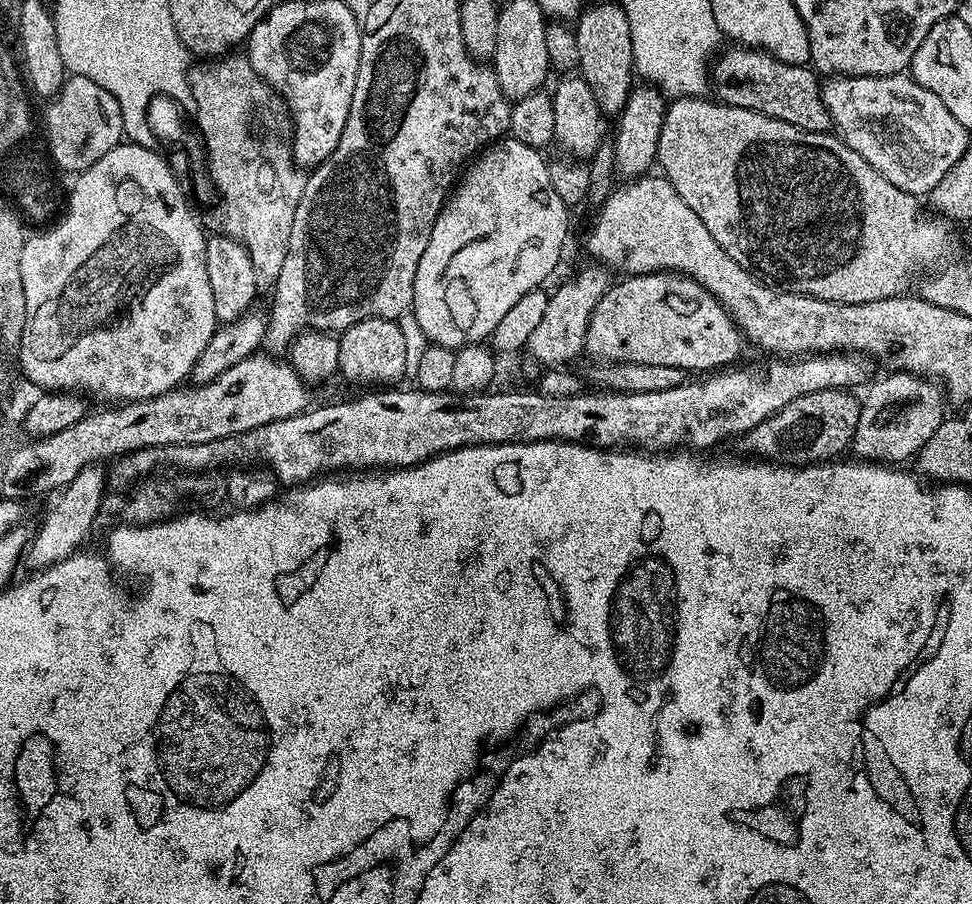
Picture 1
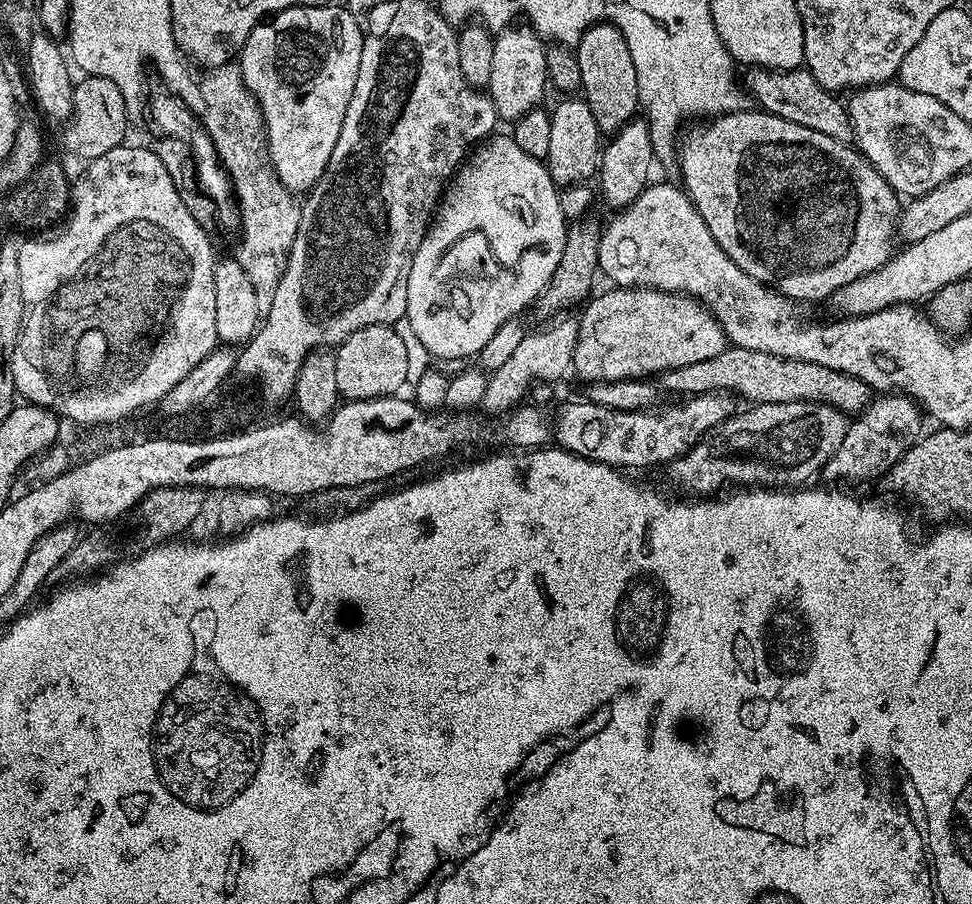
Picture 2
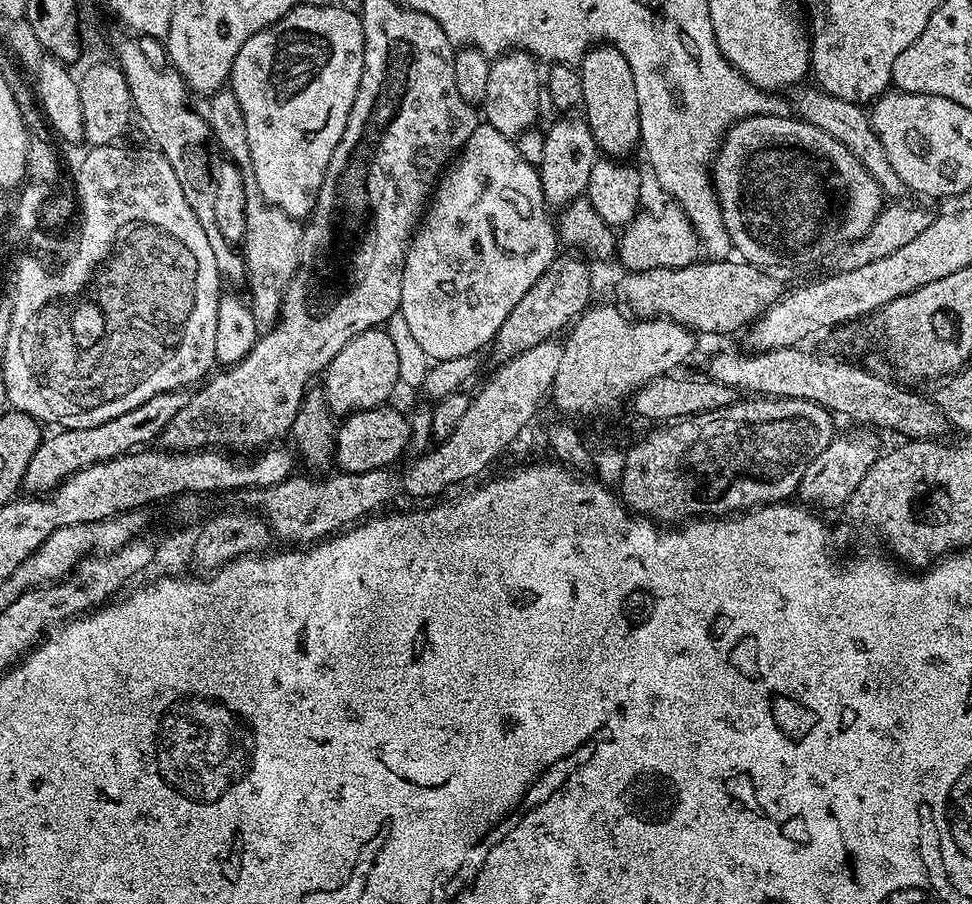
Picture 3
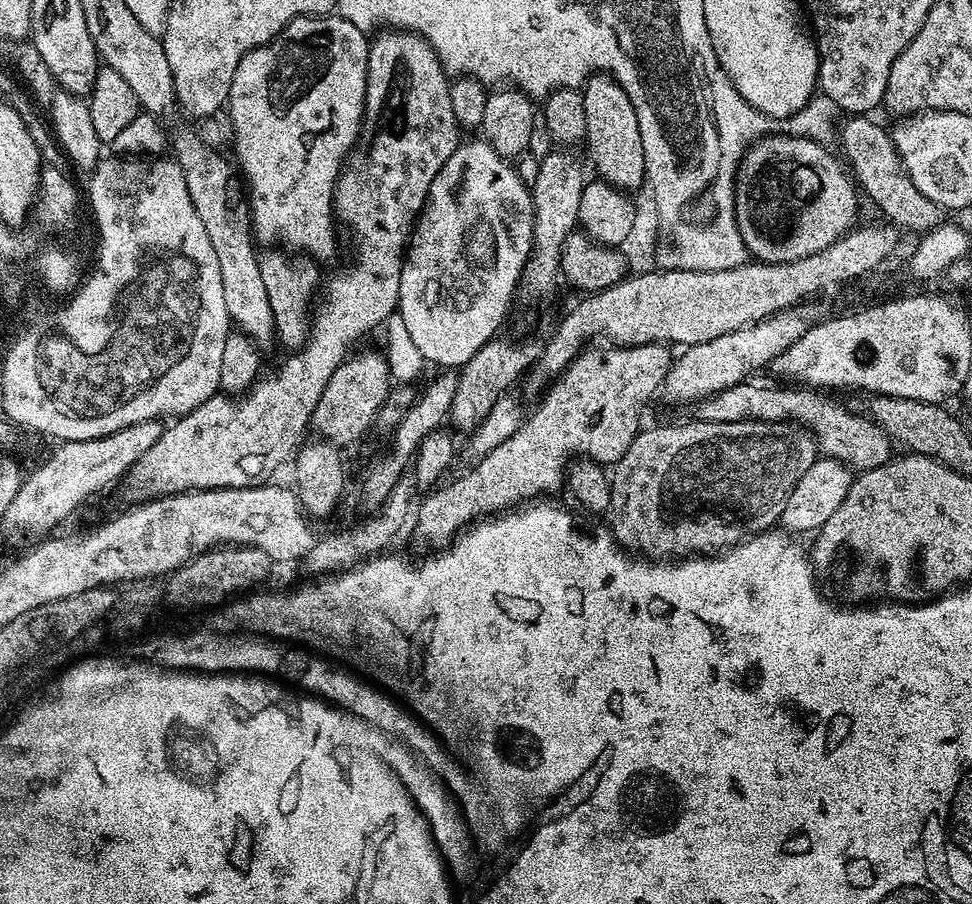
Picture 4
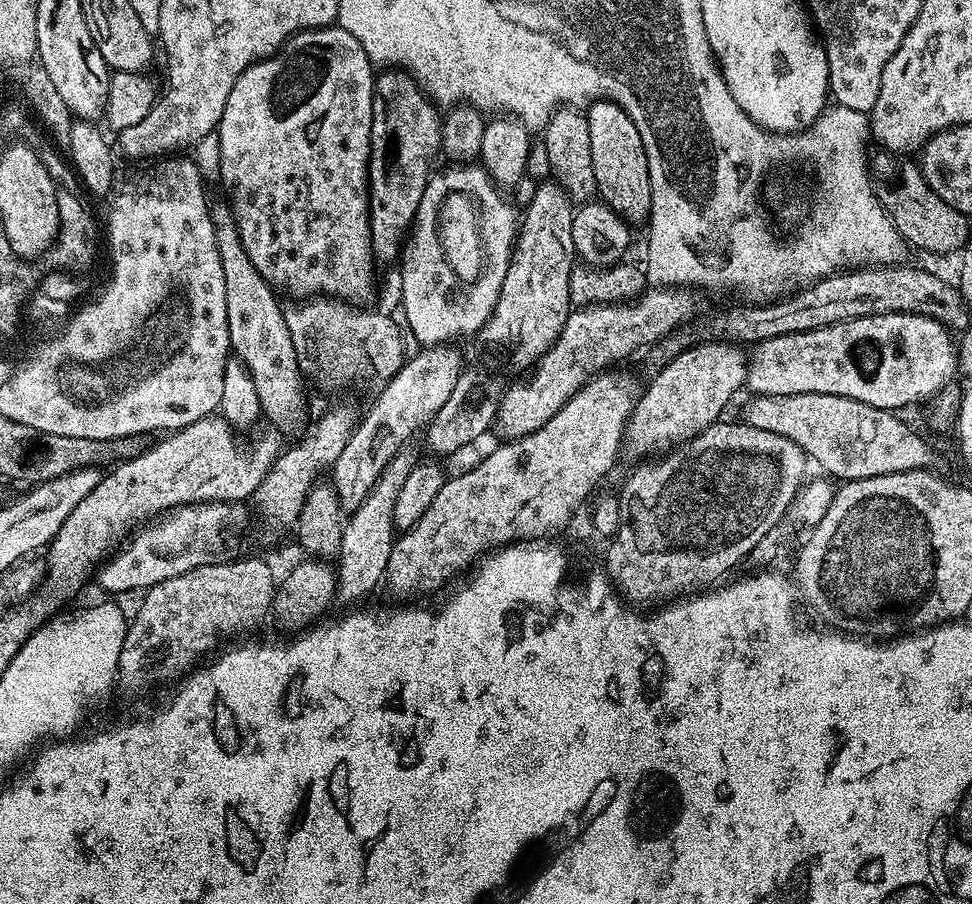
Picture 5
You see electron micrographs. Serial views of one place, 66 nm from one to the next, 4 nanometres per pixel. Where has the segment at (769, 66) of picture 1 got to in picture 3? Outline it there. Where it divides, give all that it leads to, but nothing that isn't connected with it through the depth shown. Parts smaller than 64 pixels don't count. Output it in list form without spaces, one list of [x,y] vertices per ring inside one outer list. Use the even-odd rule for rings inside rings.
[[[813,88],[802,93],[796,100],[795,112],[805,123],[828,133],[830,137],[846,146],[862,162],[862,166],[876,180],[885,193],[888,192],[892,198],[896,198],[902,192],[902,185],[899,178],[894,174],[892,167],[888,165],[888,160],[884,153],[880,151],[880,145],[876,142],[876,136],[872,132],[872,123],[867,111],[861,105],[854,102],[846,102],[844,99],[834,98],[827,92]]]

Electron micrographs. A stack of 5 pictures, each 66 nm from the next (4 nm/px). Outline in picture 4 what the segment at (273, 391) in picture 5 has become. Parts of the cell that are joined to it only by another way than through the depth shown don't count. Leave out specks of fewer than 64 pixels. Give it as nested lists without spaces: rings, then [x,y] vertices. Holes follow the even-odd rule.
[[[188,128],[182,129],[170,140],[171,155],[178,166],[182,166],[182,174],[186,177],[190,202],[194,202],[194,210],[198,210],[198,218],[202,218],[210,246],[214,246],[214,255],[218,257],[218,271],[222,274],[222,298],[226,298],[229,321],[257,346],[265,346],[276,336],[276,323],[270,310],[266,286],[262,282],[260,256],[256,252],[257,245],[249,225],[232,217],[232,200],[228,197],[228,183],[232,180],[232,172],[216,151],[199,131],[191,132]]]

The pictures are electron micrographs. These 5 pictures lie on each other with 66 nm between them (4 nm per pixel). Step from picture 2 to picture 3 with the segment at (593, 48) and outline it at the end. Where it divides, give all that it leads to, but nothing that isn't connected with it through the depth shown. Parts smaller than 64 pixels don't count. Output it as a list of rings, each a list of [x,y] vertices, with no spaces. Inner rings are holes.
[[[598,46],[584,53],[584,59],[578,64],[578,71],[584,95],[582,116],[594,134],[597,149],[608,158],[624,158],[620,156],[630,155],[635,148],[637,151],[641,143],[640,111],[630,64],[616,49]]]

